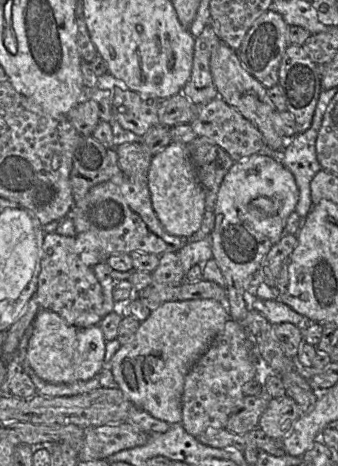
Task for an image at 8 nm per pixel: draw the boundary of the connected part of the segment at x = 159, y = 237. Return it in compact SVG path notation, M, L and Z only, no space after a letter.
M124 174L93 186L80 201L74 203L67 216L73 220L77 233L91 232L104 249L104 260L113 254L130 254L133 251L161 256L178 252L188 241L169 234L152 207L147 182L132 182Z

